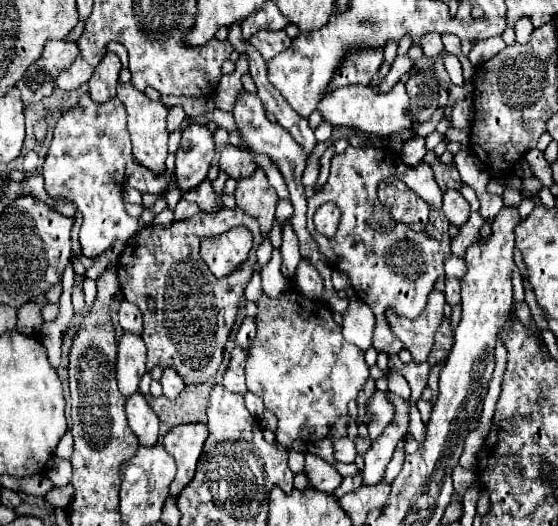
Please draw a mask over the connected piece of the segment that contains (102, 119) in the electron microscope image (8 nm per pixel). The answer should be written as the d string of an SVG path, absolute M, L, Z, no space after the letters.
M89 95L81 97L75 109L69 109L63 113L55 127L55 135L51 141L51 147L47 151L45 163L43 163L43 177L45 177L45 189L53 199L73 201L77 211L83 215L83 225L79 233L81 251L85 257L99 257L105 253L113 241L129 241L139 231L139 221L129 217L123 207L123 187L125 187L125 163L131 159L131 141L125 125L125 109L121 101L115 97L103 105L93 103Z

